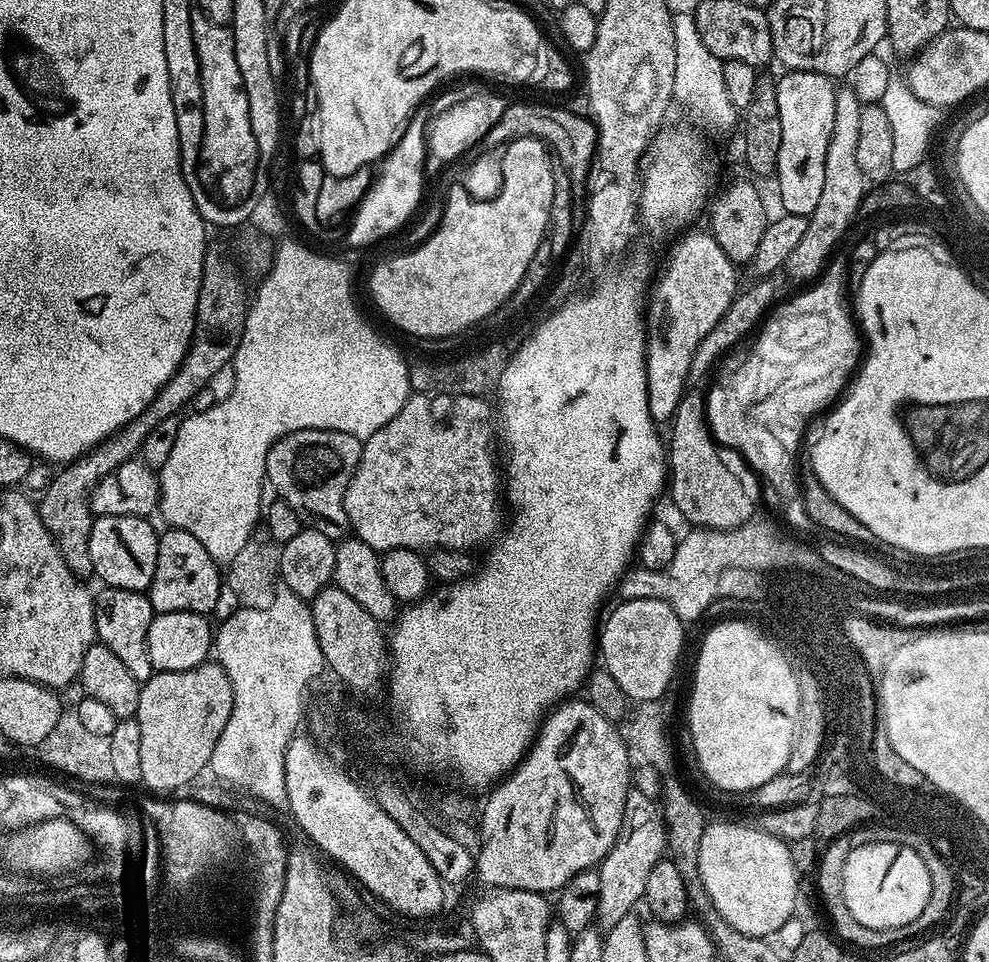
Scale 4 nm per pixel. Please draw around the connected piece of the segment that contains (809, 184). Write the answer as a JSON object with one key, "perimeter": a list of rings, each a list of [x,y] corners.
{"perimeter":[[[817,72],[783,73],[785,76],[775,81],[778,114],[782,122],[782,146],[778,150],[778,162],[774,181],[780,187],[780,204],[789,216],[811,216],[814,206],[818,206],[818,197],[822,195],[822,182],[826,182],[826,146],[830,146],[830,130],[834,130],[834,102],[837,85],[829,77]]]}

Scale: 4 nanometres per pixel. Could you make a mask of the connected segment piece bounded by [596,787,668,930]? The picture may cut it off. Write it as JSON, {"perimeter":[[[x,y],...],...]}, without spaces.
{"perimeter":[[[633,787],[626,794],[624,821],[618,838],[606,854],[606,858],[598,865],[600,881],[598,882],[596,911],[601,929],[609,930],[616,927],[625,915],[635,909],[636,903],[644,900],[646,878],[650,876],[650,870],[665,855],[667,846],[668,827],[664,825],[661,805],[657,801],[655,804],[642,789]]]}

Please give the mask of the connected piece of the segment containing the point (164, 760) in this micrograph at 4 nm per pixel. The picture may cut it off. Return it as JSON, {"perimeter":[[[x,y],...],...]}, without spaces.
{"perimeter":[[[205,662],[196,668],[177,672],[153,671],[149,680],[143,681],[134,717],[142,730],[142,748],[146,748],[148,740],[156,740],[156,776],[147,776],[142,781],[143,787],[153,788],[151,791],[156,794],[172,794],[175,788],[184,790],[192,784],[200,776],[199,772],[208,768],[208,760],[230,718],[231,709],[232,683],[218,662]]]}

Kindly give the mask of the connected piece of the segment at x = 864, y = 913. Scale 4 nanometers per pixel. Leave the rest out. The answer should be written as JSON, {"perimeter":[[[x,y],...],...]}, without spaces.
{"perimeter":[[[872,841],[870,844],[857,844],[850,850],[846,858],[844,873],[840,879],[842,899],[854,914],[858,922],[867,928],[904,928],[926,910],[928,899],[932,893],[930,873],[926,870],[926,862],[914,850],[908,848],[907,843],[895,844],[890,841]]]}

